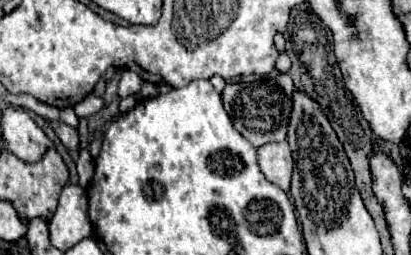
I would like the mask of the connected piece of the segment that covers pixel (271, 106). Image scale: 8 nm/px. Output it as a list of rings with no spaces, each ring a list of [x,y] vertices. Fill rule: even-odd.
[[[279,73],[275,77],[253,83],[227,83],[221,95],[225,111],[231,117],[235,129],[247,141],[251,141],[251,145],[261,147],[273,141],[287,139],[287,121],[291,117],[291,97],[293,97],[293,81],[287,73]]]

